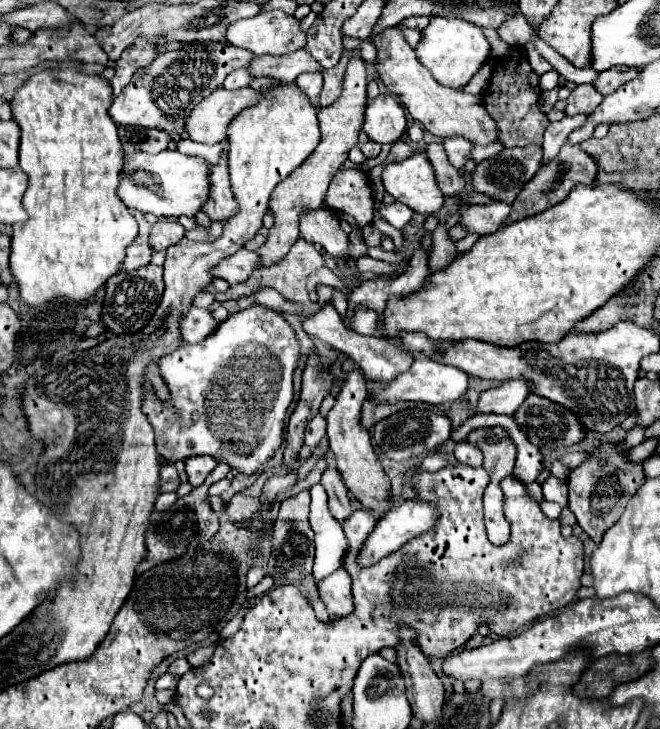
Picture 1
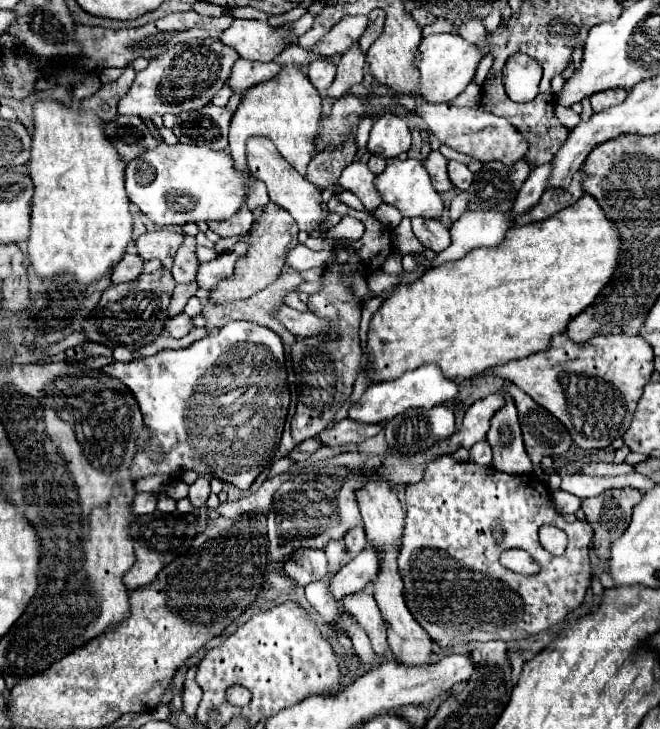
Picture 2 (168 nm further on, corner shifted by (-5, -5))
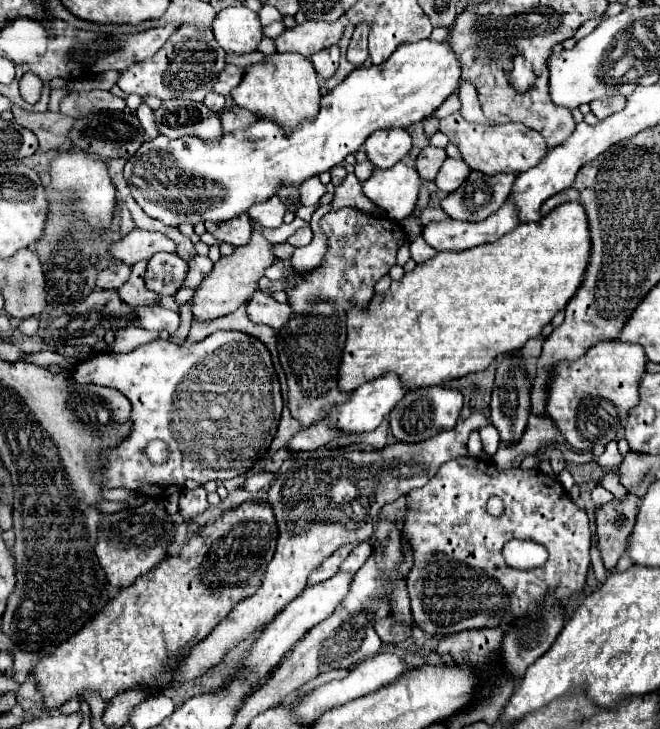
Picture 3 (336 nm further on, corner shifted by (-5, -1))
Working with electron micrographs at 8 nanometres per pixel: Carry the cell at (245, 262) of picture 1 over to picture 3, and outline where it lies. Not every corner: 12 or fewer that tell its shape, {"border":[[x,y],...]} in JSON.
{"border":[[195,255],[183,287],[199,287],[213,269],[209,257]]}

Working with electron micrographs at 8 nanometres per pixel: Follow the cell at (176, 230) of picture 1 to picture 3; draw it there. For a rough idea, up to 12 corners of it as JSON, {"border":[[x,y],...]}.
{"border":[[133,229],[111,255],[135,265],[177,245],[161,233]]}

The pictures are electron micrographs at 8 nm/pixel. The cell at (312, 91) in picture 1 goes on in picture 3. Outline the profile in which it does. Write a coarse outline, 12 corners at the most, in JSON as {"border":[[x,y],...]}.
{"border":[[339,47],[311,57],[317,75],[329,79],[339,67]]}

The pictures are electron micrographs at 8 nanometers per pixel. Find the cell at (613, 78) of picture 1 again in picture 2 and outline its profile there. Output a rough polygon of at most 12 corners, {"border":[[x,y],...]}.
{"border":[[601,91],[591,97],[595,113],[623,103],[627,91]]}

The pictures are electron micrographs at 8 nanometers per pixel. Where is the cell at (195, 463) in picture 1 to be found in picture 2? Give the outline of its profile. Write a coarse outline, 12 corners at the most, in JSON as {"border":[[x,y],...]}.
{"border":[[199,477],[189,487],[193,507],[203,507],[209,497],[209,477]]}

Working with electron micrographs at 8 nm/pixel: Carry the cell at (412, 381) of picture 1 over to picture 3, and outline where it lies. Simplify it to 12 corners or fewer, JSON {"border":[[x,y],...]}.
{"border":[[401,377],[363,383],[327,421],[345,433],[373,431],[405,397]]}

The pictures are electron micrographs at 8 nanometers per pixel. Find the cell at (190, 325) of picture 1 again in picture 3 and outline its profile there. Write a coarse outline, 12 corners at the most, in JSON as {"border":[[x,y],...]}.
{"border":[[137,307],[143,329],[175,333],[179,313],[165,307]]}

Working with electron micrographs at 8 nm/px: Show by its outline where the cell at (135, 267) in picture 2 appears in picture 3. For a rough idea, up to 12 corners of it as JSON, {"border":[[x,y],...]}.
{"border":[[113,263],[97,277],[97,287],[119,289],[131,275],[127,263]]}

